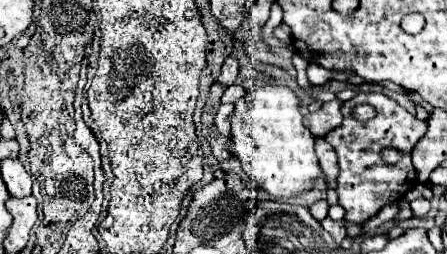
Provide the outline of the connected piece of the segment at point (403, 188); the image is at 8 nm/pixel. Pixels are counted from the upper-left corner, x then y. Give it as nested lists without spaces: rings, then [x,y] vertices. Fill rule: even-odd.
[[[358,95],[342,105],[342,115],[342,125],[332,129],[324,139],[334,147],[338,155],[340,171],[336,177],[336,193],[338,203],[346,209],[344,219],[362,225],[384,205],[398,203],[402,195],[416,185],[416,171],[410,161],[410,151],[416,145],[416,141],[426,133],[426,121],[420,121],[416,115],[408,113],[404,107],[400,107],[386,95]],[[362,103],[368,103],[376,109],[376,117],[366,123],[354,119],[352,115],[352,109]],[[382,147],[394,147],[402,151],[402,159],[396,165],[386,165],[380,159]]]

